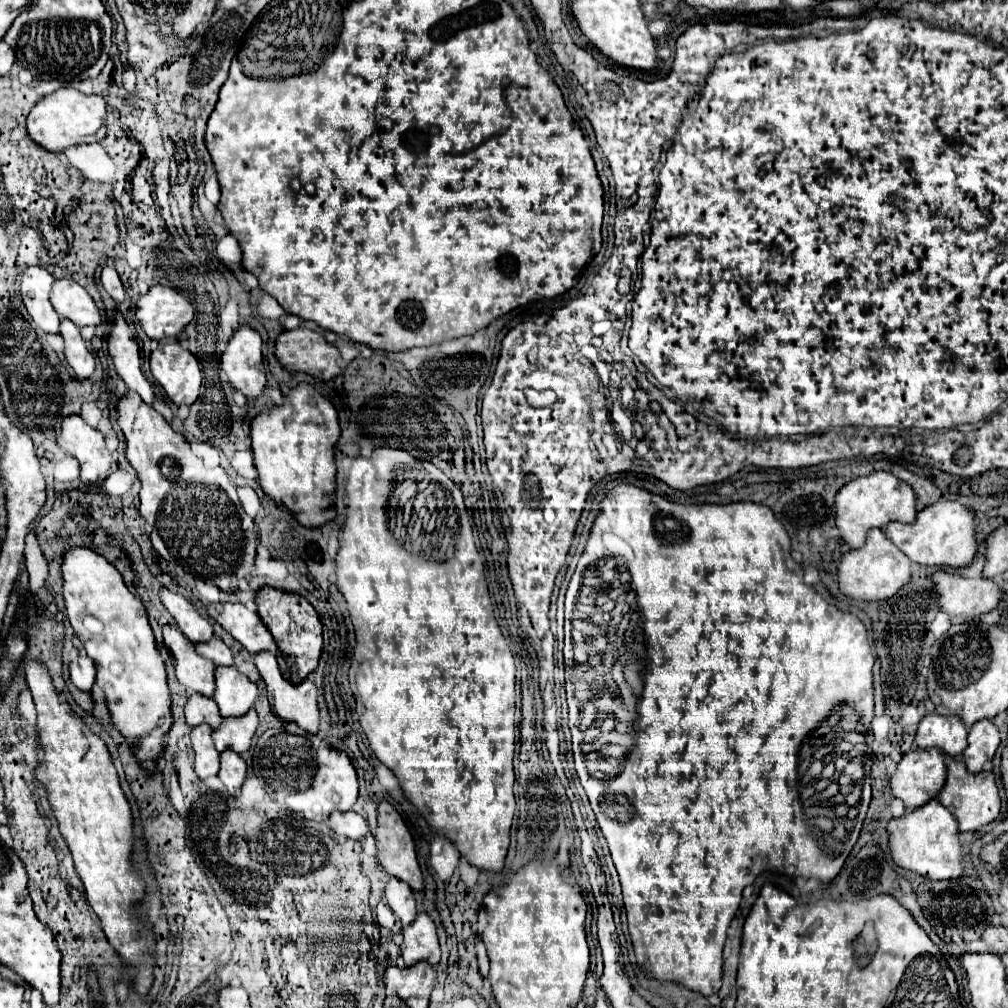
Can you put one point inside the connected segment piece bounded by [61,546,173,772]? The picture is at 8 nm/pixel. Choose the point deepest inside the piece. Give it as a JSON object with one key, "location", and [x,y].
{"location":[111,622]}

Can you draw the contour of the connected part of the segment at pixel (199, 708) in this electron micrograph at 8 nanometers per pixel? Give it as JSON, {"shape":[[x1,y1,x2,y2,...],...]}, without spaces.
{"shape":[[191,694,187,704,185,704,185,716,189,726,199,726,199,724,209,724,213,730,217,730,223,722,217,704,213,698,205,698,201,694]]}

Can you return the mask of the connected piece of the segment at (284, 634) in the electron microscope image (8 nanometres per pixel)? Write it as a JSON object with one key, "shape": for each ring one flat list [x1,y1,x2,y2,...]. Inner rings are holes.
{"shape":[[269,586,259,590,255,602,257,602,257,612,263,624,269,628,269,632,273,634,277,642,277,648,279,648,277,662,279,662,281,674,293,684,303,682,311,672,317,670,321,650,323,650,323,628,321,628,317,612,299,594,289,594]]}

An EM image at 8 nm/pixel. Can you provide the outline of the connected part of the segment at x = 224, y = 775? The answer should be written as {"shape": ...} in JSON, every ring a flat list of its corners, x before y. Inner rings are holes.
{"shape":[[233,750,221,752,219,778,225,784,225,788,229,790,229,794,233,798,237,798,241,792,243,780,245,780,245,760,241,756,237,756]]}

